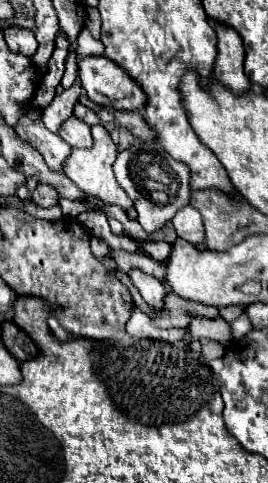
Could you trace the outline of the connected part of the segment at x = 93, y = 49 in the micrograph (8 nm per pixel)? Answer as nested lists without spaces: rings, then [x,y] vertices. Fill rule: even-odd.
[[[84,28],[78,36],[78,48],[76,48],[76,58],[84,58],[84,56],[98,56],[104,54],[104,46],[100,40],[94,40],[90,36],[90,32]]]

